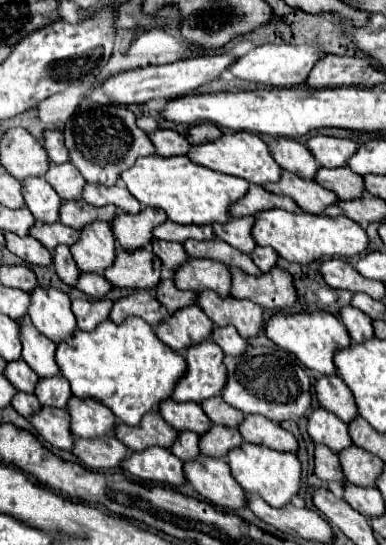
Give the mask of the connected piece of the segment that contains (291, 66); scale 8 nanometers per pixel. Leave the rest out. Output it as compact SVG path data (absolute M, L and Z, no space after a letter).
M261 45L255 47L253 51L249 51L247 55L241 55L231 67L229 71L245 81L253 81L253 83L263 83L269 87L299 87L305 85L313 65L317 65L317 61L321 61L327 53L319 47L311 47L311 45Z

